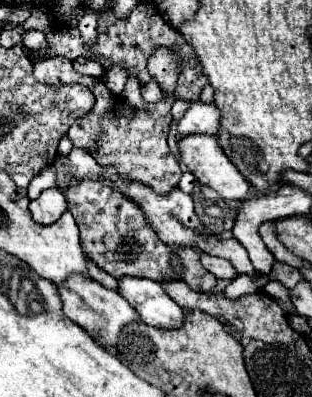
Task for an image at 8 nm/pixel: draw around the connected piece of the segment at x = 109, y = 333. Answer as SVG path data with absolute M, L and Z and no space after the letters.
M71 275L71 279L67 279L67 283L63 283L57 291L61 295L65 315L83 327L107 351L113 351L119 345L119 337L129 323L141 321L139 313L117 291L107 291L93 279L79 279L79 275Z

